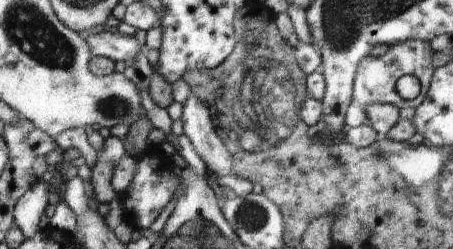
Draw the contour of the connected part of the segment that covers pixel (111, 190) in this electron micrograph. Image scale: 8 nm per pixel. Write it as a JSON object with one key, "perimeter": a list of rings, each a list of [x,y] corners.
{"perimeter":[[[112,136],[106,140],[106,146],[99,151],[99,159],[93,169],[92,181],[96,198],[100,202],[111,205],[117,197],[122,197],[115,190],[114,178],[117,167],[126,156],[127,147],[125,147],[125,141]]]}

